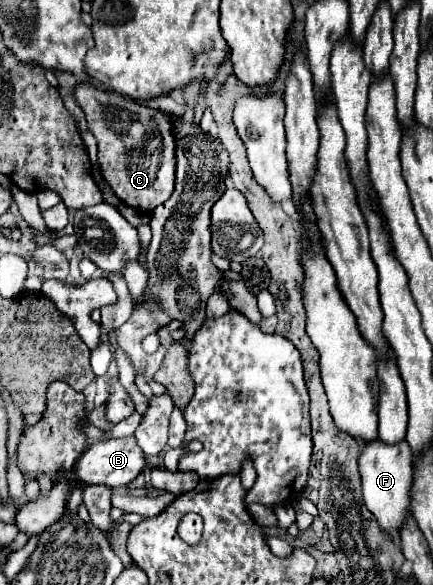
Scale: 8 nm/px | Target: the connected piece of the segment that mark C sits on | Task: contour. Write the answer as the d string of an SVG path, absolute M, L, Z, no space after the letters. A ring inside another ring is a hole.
M93 83L75 85L73 97L87 117L89 131L97 139L101 171L119 199L141 213L149 213L153 207L165 203L175 187L173 175L177 139L173 117L117 93L101 91Z

